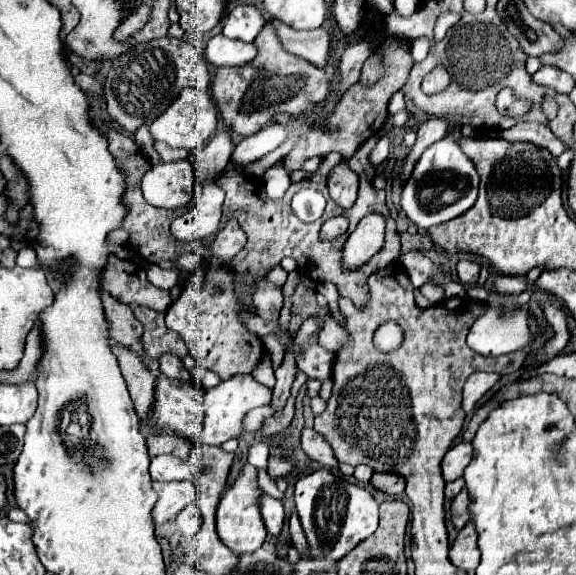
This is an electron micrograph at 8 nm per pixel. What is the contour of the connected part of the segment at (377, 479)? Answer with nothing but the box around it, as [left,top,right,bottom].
[371,473,405,495]

